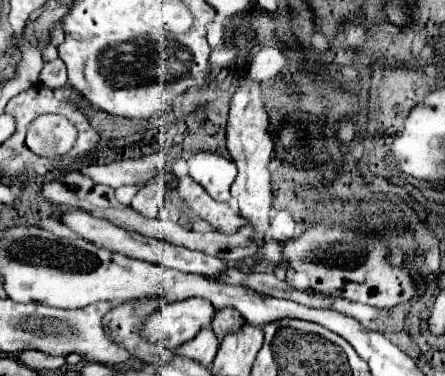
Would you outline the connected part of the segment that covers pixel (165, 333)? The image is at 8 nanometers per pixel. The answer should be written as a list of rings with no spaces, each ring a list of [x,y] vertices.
[[[178,300],[160,306],[152,316],[148,316],[148,320],[144,320],[144,324],[140,324],[140,330],[152,344],[164,348],[170,348],[170,344],[180,346],[192,340],[202,326],[210,326],[212,314],[214,306],[208,300]]]

